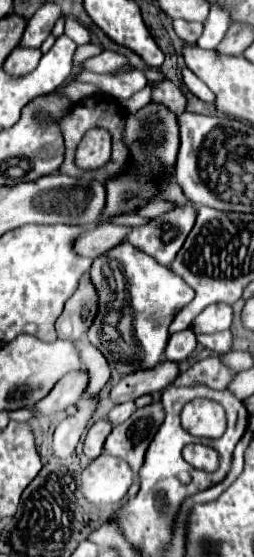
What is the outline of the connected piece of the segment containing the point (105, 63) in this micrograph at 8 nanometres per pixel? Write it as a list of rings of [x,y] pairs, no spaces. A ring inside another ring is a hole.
[[[103,51],[103,53],[95,55],[93,59],[83,61],[81,65],[93,73],[115,73],[117,69],[127,65],[127,59],[115,51]]]

